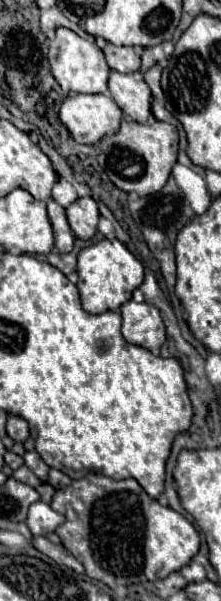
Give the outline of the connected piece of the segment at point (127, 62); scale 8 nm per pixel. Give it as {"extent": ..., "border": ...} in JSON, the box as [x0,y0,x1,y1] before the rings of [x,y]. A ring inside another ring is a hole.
{"extent":[102,44,140,72],"border":[[[106,44],[102,48],[102,52],[106,52],[106,62],[112,70],[118,72],[138,72],[140,70],[140,56],[134,52],[134,48],[130,46],[114,46],[114,44]]]}

